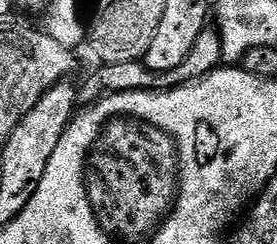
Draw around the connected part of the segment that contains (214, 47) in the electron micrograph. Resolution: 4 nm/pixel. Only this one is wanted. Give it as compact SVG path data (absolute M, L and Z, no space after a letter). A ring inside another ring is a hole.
M209 27L202 31L202 35L198 35L198 43L194 43L194 51L190 51L190 55L186 55L185 61L178 67L173 67L171 71L150 71L144 66L143 60L101 65L93 68L93 73L84 82L79 82L76 99L81 106L87 107L110 93L125 93L126 91L156 91L161 93L167 89L177 89L186 83L210 75L216 69L221 68L223 61L224 52L222 51L220 30Z

